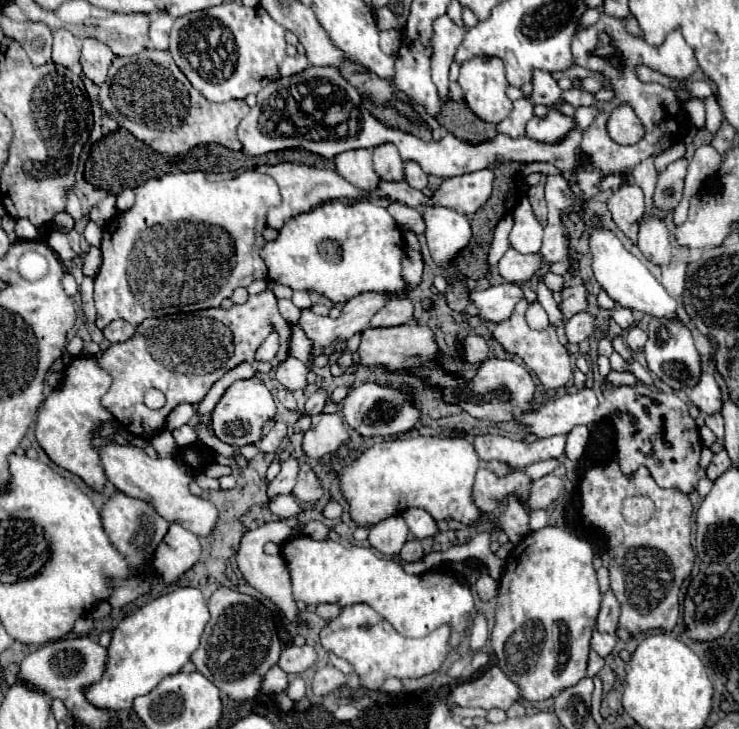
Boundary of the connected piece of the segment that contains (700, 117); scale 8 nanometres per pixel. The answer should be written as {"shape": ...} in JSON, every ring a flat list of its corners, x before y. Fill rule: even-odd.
{"shape":[[690,99,685,102,683,109,689,118,689,124,697,129,705,125,705,102,702,99]]}

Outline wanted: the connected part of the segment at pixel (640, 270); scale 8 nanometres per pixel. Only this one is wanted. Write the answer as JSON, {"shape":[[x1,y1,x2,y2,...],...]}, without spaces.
{"shape":[[595,219,593,231,589,235,589,249,593,255,593,273,599,285,609,293,609,297,631,311,639,311,659,319,677,319,677,301,665,291,665,287,653,277,641,259,623,247,619,237,607,229,601,219]]}

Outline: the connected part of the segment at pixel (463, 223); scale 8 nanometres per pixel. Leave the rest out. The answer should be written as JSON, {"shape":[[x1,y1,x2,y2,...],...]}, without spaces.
{"shape":[[425,207,423,217,427,223,425,237,431,257,439,267,449,269,455,257,471,241,471,227,467,217,447,207]]}

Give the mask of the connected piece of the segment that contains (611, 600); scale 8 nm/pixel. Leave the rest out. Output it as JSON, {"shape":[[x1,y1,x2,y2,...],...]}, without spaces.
{"shape":[[607,589,607,593,603,595,599,617,597,617,597,629,601,633,611,633,613,635,615,629,617,629,617,623,619,623,619,613,621,613,619,601,615,599,613,591]]}

